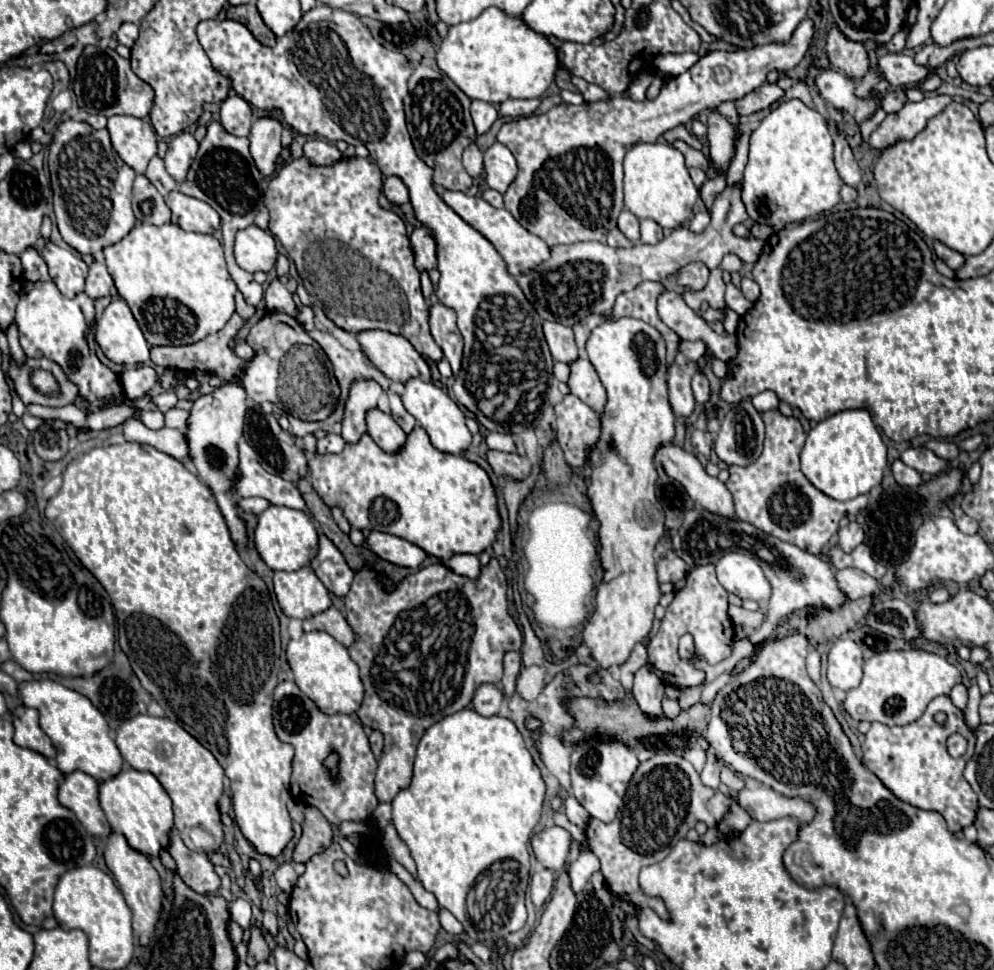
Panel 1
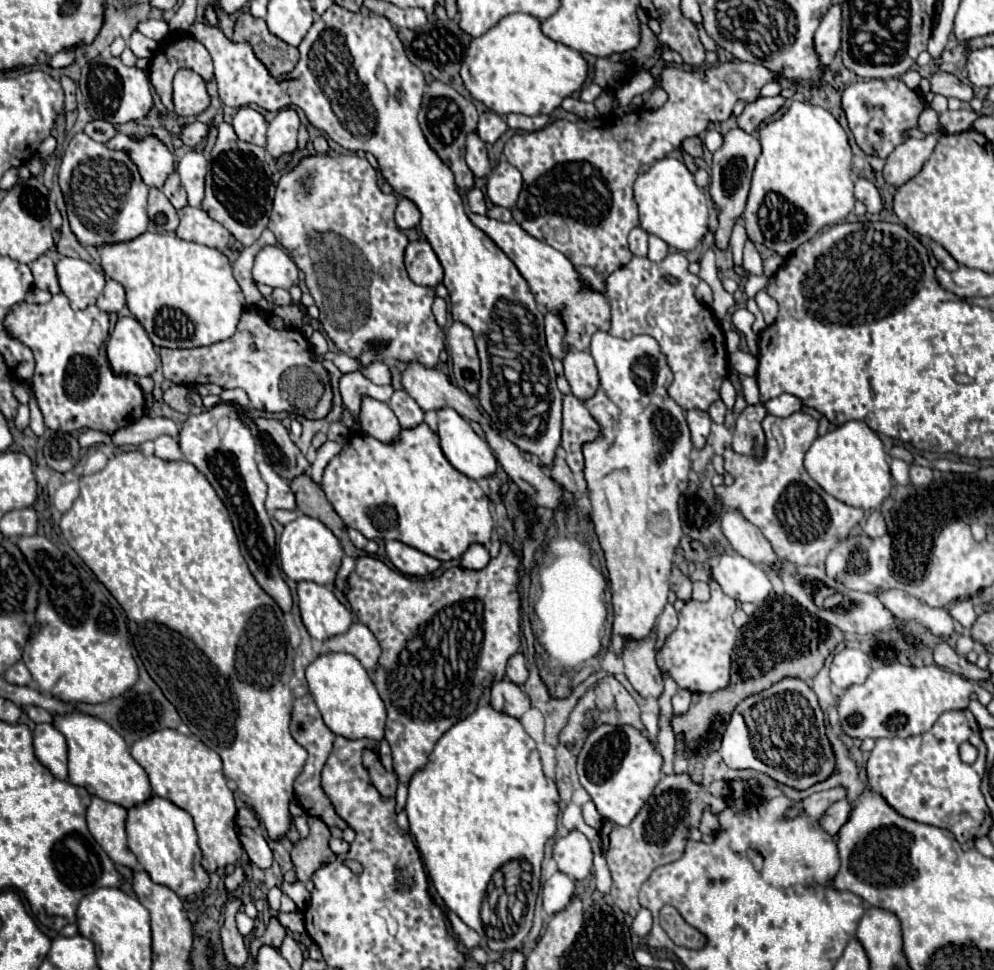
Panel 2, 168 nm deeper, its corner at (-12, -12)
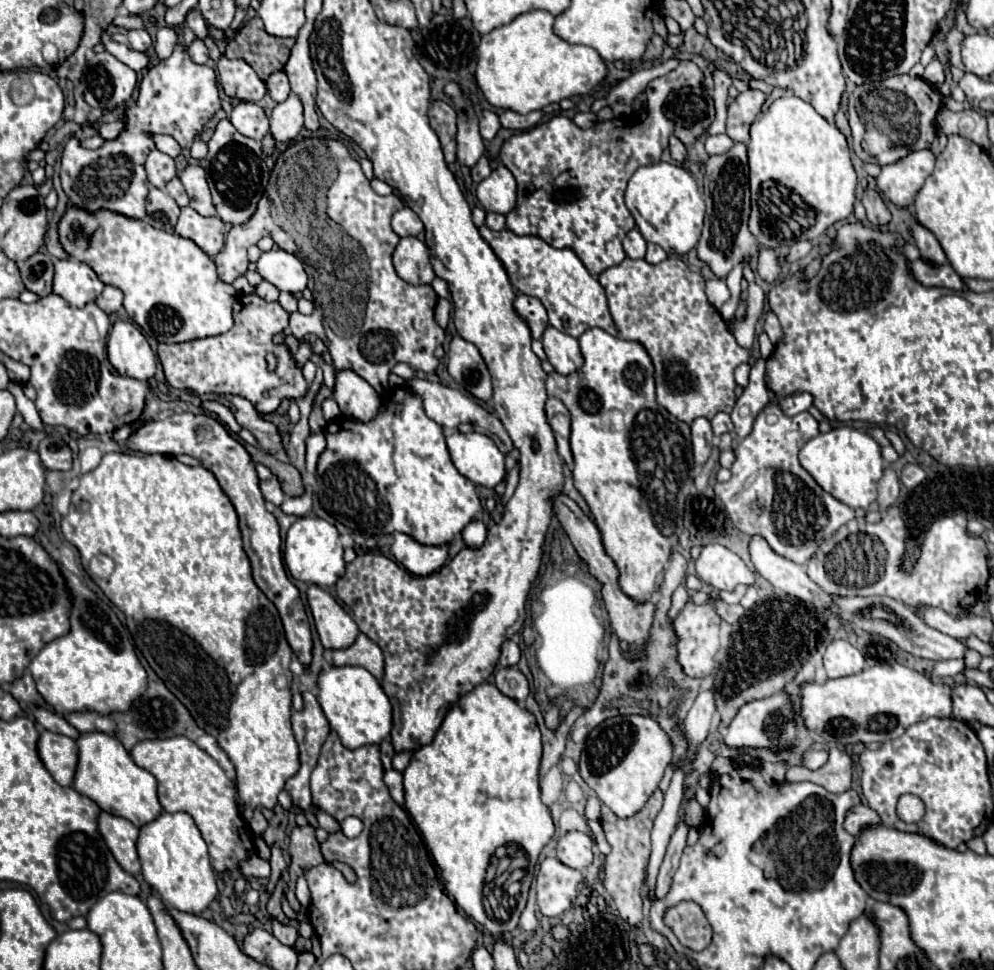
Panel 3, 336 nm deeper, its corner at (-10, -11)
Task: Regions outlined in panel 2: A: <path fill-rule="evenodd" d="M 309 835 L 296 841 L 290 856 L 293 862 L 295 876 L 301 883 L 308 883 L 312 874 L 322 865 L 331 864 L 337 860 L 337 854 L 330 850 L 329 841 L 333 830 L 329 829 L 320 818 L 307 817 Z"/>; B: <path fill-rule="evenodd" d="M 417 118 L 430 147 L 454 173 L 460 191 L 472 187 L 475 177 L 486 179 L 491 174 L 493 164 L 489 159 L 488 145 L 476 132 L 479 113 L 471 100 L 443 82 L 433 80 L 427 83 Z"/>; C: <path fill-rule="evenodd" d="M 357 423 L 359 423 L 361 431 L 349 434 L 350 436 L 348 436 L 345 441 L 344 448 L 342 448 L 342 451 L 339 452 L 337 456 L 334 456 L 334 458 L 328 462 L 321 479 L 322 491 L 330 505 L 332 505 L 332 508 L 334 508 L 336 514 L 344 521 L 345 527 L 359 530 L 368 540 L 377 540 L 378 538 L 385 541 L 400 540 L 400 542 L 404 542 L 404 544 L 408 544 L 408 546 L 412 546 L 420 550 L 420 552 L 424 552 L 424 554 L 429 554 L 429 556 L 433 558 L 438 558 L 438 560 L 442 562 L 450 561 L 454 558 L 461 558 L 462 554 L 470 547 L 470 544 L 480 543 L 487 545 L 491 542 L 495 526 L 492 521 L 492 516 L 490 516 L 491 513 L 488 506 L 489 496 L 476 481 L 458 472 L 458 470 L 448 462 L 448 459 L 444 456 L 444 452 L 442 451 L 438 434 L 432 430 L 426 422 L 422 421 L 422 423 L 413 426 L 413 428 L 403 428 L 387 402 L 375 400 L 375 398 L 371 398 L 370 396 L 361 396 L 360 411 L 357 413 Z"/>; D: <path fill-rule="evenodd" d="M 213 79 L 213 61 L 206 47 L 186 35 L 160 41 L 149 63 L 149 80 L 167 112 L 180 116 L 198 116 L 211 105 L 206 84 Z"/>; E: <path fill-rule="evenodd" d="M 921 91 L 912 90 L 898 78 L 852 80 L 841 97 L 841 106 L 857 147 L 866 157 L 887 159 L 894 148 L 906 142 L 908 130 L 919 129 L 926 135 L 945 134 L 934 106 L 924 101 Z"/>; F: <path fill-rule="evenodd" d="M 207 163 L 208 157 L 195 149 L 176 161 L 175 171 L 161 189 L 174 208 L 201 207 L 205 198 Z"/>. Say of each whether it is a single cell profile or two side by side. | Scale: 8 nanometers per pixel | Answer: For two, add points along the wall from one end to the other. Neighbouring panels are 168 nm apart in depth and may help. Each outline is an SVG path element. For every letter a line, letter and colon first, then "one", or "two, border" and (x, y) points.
A: one
B: two, border (475, 131), (471, 131), (464, 141), (465, 163), (475, 176)
C: two, border (401, 427), (397, 433), (397, 438), (389, 442), (381, 441), (372, 435), (360, 431)
D: two, border (206, 83), (191, 68), (180, 67), (173, 74), (171, 82), (173, 112)
E: two, border (928, 104), (919, 114), (918, 128)
F: two, border (176, 170), (186, 193), (187, 204)

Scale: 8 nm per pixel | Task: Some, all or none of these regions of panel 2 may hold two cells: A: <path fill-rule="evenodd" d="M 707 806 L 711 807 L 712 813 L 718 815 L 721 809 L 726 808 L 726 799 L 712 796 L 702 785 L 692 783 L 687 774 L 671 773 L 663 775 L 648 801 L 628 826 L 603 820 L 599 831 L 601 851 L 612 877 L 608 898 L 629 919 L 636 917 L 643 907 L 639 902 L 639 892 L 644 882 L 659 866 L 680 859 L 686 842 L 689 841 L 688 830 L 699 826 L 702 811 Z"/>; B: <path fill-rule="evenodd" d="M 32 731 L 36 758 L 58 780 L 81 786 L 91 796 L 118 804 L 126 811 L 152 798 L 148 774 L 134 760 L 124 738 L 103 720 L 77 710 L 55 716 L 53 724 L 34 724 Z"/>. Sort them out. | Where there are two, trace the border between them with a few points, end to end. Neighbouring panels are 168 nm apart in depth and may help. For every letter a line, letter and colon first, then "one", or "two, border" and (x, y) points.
A: one
B: two, border (53, 724), (65, 737), (67, 780)

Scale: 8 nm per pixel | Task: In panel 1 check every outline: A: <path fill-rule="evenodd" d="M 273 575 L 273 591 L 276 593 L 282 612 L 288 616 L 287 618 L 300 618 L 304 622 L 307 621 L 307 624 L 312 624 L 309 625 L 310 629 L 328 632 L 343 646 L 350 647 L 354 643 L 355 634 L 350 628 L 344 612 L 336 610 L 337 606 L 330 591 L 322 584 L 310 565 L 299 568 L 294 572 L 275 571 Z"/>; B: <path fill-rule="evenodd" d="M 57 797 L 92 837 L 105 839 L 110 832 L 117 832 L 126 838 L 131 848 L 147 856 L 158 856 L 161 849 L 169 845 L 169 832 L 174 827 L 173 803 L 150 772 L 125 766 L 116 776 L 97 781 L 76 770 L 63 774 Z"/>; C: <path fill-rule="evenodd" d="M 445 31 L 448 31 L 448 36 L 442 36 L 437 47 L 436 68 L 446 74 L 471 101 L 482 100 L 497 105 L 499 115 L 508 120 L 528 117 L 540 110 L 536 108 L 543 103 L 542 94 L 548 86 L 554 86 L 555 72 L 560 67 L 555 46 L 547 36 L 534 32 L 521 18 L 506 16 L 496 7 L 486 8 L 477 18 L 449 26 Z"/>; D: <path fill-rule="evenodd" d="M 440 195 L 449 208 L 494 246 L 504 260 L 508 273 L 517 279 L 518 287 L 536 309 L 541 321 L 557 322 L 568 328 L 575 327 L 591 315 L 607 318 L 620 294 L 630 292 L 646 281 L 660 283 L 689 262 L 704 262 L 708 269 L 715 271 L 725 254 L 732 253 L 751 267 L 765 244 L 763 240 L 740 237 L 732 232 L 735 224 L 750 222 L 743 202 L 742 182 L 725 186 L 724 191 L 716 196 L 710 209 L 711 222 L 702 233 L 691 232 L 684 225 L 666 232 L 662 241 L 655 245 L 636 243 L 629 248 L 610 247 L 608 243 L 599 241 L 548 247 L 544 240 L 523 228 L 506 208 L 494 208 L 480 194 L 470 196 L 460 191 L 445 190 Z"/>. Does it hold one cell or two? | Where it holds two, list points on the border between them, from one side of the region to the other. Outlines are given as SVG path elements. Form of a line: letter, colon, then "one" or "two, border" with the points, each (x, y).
A: two, border (334, 604), (311, 615), (306, 620)
B: two, border (98, 781), (99, 805), (107, 823), (113, 830)
C: two, border (541, 99), (538, 97), (506, 99), (497, 105)
D: two, border (549, 247), (548, 256), (545, 259), (526, 271), (521, 272), (516, 278)

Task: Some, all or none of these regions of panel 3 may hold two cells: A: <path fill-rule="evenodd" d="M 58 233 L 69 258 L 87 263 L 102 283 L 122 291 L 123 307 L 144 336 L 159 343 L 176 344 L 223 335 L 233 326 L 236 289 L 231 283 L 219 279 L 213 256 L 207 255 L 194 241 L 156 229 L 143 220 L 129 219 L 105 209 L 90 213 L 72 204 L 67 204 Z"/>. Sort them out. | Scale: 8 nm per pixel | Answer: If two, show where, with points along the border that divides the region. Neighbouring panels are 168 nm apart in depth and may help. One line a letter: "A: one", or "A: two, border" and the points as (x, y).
A: one

